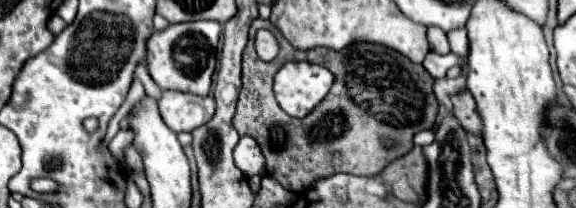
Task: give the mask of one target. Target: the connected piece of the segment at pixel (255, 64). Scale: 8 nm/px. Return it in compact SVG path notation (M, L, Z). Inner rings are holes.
M257 18L253 24L251 24L251 30L249 30L249 44L247 44L247 48L245 48L245 52L243 52L243 88L241 88L241 94L239 94L239 102L237 102L237 114L235 114L235 120L233 120L233 124L235 124L235 128L237 128L237 132L239 134L247 134L247 136L251 136L251 138L255 138L257 142L259 142L259 146L261 146L261 150L263 150L263 156L265 156L265 160L267 160L267 174L269 176L273 176L281 186L285 186L287 190L291 190L291 192L305 192L305 190L309 190L309 188L313 188L313 184L317 182L317 180L321 180L321 178L327 178L327 176L331 176L333 172L335 174L339 174L339 172L345 172L345 174L353 174L353 176L377 176L377 174L381 174L381 170L389 164L389 162L393 162L393 160L397 160L397 158L401 158L401 156L405 156L405 154L409 154L411 150L413 150L413 136L419 132L419 130L427 130L427 128L431 128L433 124L435 124L435 120L437 120L437 108L439 108L439 104L437 104L437 100L435 100L435 94L433 94L433 78L429 76L429 72L421 66L421 64L415 64L415 62L411 62L409 58L405 58L403 54L399 54L397 50L391 50L391 48L387 48L387 46L381 46L381 44L369 44L369 42L355 42L355 44L351 44L351 46L347 46L347 48L343 48L343 50L329 50L329 48L313 48L313 50L309 50L309 52L301 52L301 50L297 50L297 48L293 48L281 34L277 36L277 40L279 40L279 44L281 44L281 52L279 52L279 56L275 58L275 60L271 60L271 62L265 62L265 60L261 60L259 56L257 56L257 52L255 52L255 44L253 44L253 40L255 40L255 32L259 30L259 28L267 28L267 30L271 30L273 28L273 24L269 22L269 20L263 20L263 18ZM311 52L315 52L317 56L315 56L315 62L325 62L325 66L333 72L333 76L335 76L335 84L333 84L333 88L331 88L331 92L329 92L329 96L305 118L305 120L293 120L291 116L285 116L285 112L279 108L279 104L277 104L277 100L275 100L275 96L273 96L273 78L275 78L275 72L285 64L285 62L289 62L289 60L313 60L313 54ZM381 136L387 136L387 138L391 138L391 140L395 140L395 148L393 150L385 150L383 148L383 144L379 142L379 138Z

